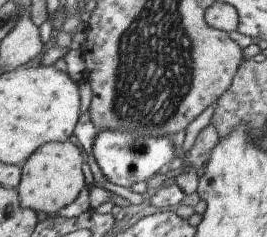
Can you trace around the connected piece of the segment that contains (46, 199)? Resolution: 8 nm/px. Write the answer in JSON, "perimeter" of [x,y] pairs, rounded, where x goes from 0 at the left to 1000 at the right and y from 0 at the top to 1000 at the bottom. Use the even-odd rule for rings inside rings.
{"perimeter":[[[285,595],[176,599],[142,620],[79,709],[79,764],[64,793],[79,873],[161,890],[180,907],[210,907],[247,865],[262,869],[322,785],[307,705],[315,705],[315,662],[307,662],[307,637],[300,637]]]}

